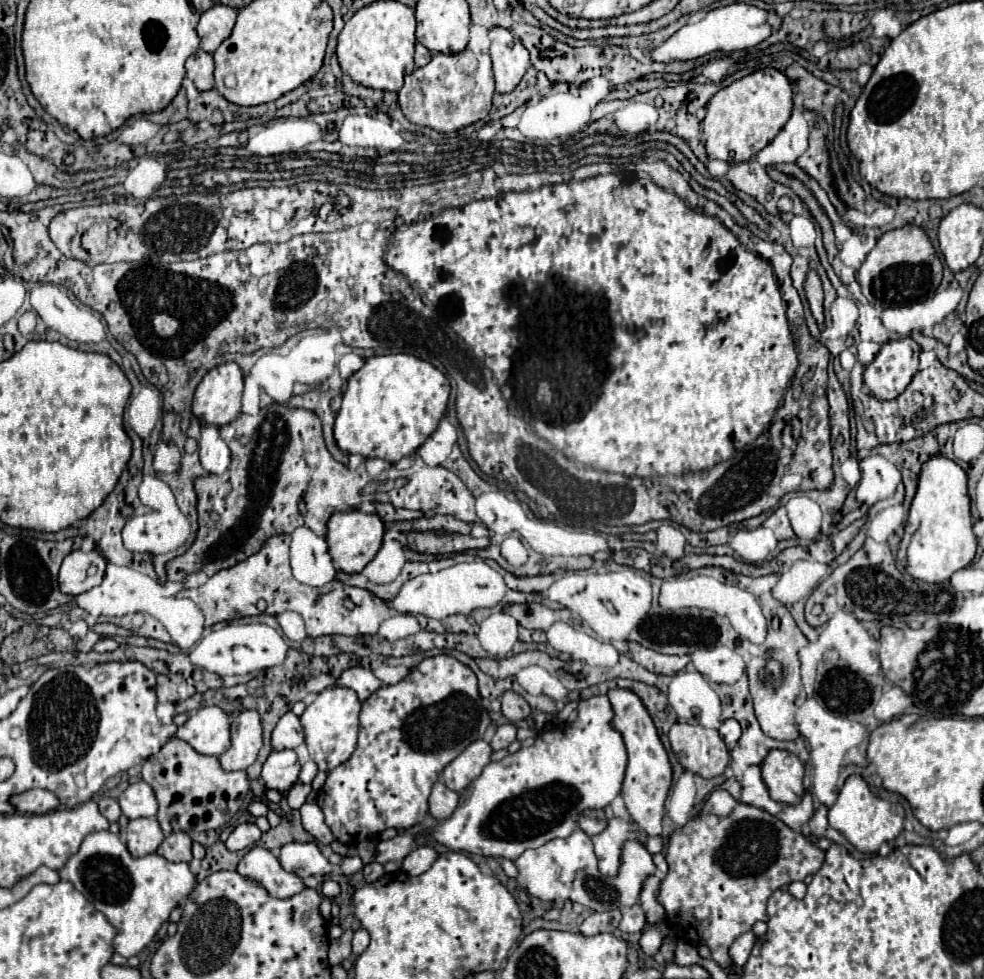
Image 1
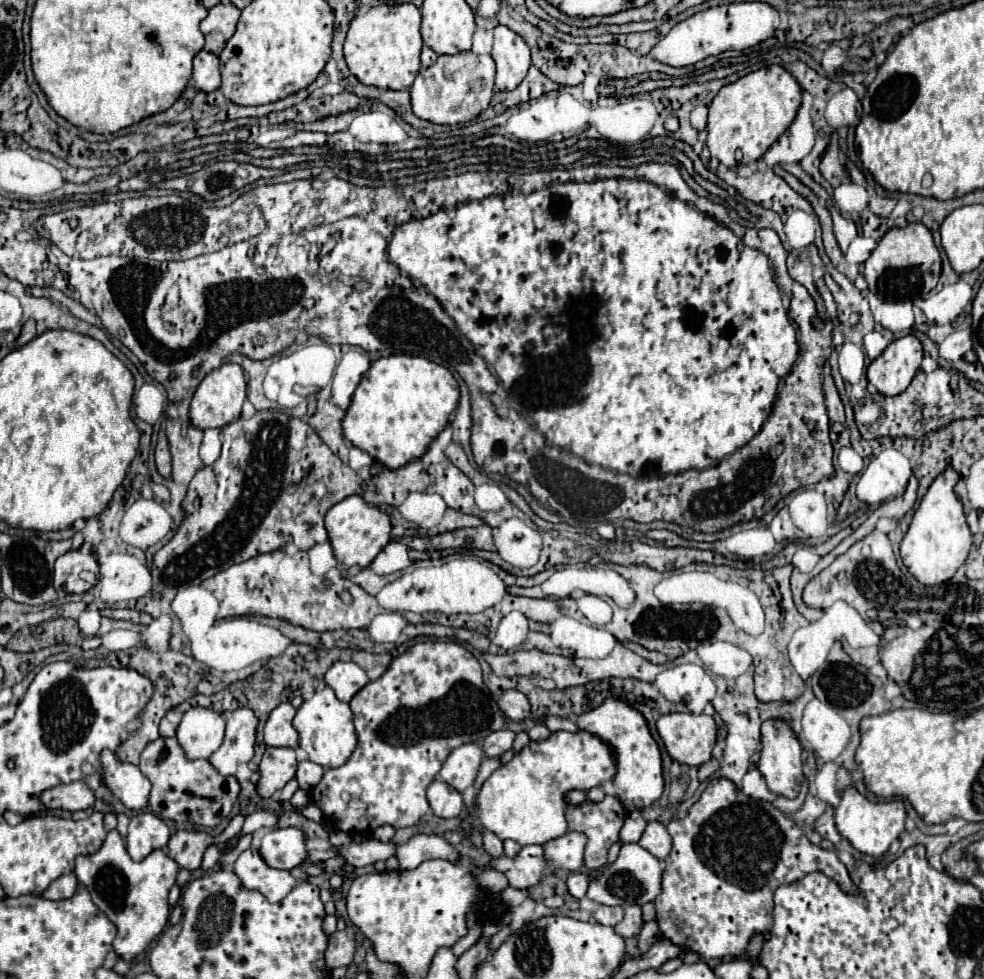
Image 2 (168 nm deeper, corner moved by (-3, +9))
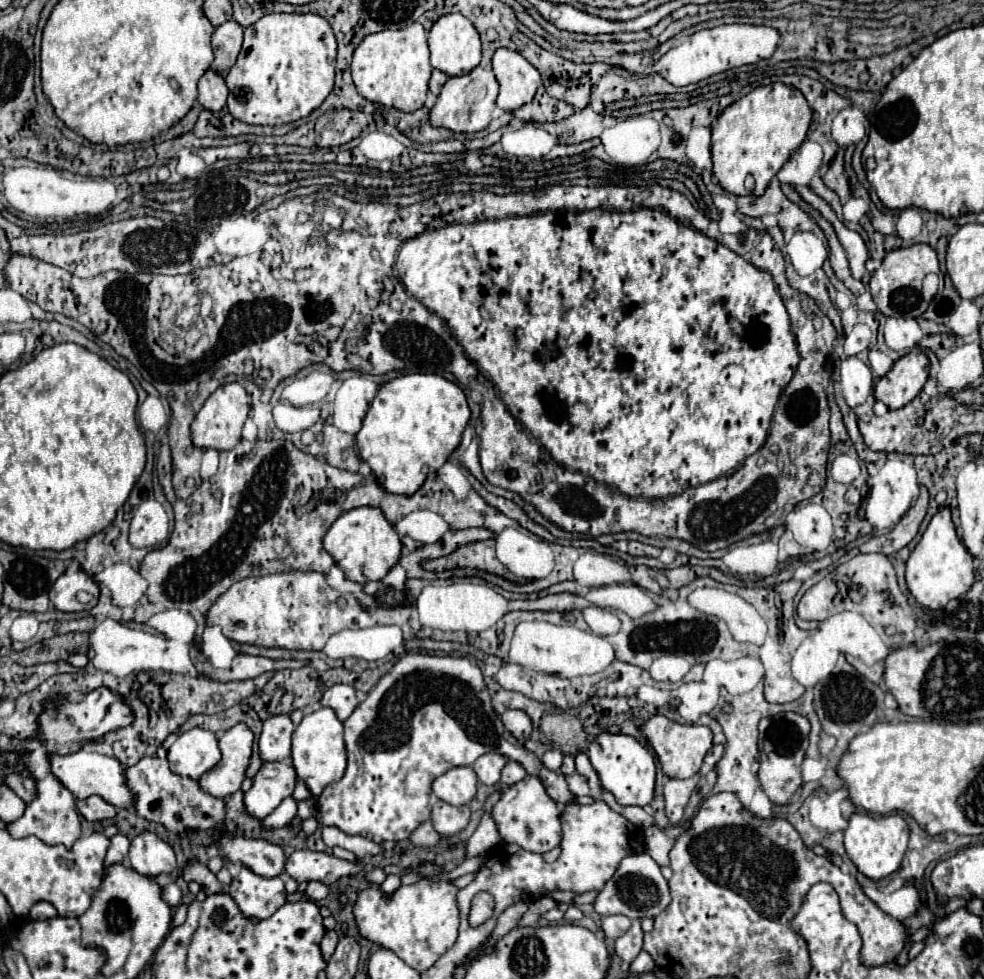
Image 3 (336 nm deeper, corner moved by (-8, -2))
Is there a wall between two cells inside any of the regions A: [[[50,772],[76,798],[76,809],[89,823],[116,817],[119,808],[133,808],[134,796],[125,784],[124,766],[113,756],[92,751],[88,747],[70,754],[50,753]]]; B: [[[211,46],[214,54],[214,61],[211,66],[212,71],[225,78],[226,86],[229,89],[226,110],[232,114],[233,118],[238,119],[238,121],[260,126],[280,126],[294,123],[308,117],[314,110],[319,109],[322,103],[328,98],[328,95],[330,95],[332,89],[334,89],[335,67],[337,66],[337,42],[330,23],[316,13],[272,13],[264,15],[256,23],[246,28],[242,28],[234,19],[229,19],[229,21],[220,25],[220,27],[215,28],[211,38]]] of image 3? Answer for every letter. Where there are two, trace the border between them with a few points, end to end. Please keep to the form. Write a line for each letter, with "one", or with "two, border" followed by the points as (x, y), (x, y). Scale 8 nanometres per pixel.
A: two, border (77, 800), (96, 794), (118, 808)
B: two, border (245, 28), (242, 33), (242, 43), (237, 58), (224, 77)

